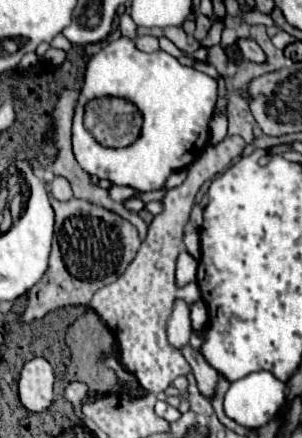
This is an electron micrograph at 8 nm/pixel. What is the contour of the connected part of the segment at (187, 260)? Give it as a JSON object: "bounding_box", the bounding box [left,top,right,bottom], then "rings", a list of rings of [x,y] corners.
{"bounding_box":[175,251,197,287],"rings":[[[181,251],[177,257],[177,271],[175,271],[177,287],[185,287],[185,285],[193,283],[195,273],[197,273],[197,261],[187,251]]]}

